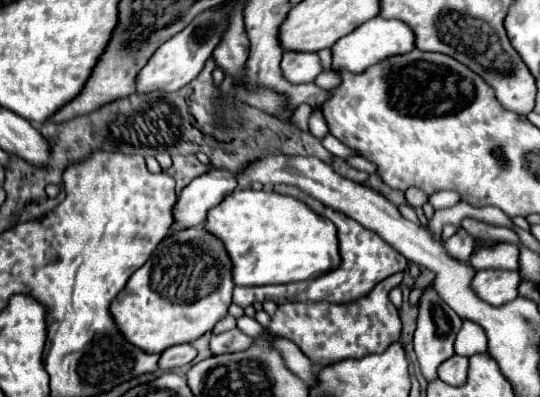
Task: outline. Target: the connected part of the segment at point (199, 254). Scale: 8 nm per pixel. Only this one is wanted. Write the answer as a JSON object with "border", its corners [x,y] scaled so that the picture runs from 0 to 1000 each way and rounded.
{"border":[[[376,567],[350,572],[339,582],[324,582],[306,597],[283,632],[283,642],[269,657],[269,668],[235,708],[235,723],[213,748],[206,763],[206,793],[231,854],[250,874],[261,874],[276,889],[298,889],[309,874],[331,864],[357,864],[383,834],[398,824],[398,814],[420,793],[428,768],[431,733],[431,662],[428,647],[398,592],[391,592]]]}

